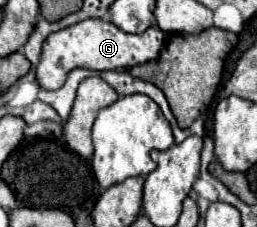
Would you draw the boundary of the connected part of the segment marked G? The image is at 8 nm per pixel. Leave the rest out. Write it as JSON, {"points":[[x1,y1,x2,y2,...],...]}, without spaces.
{"points":[[90,18,58,30,50,34,42,46,40,64,36,68,36,80,40,88,58,90,62,82,66,82,66,74,74,68,88,68,88,70,128,70,130,66,138,66,142,62,150,62,150,58,158,58,158,50,162,50,166,36,158,26,148,28,144,34,128,34,122,32,116,24,100,18]]}

